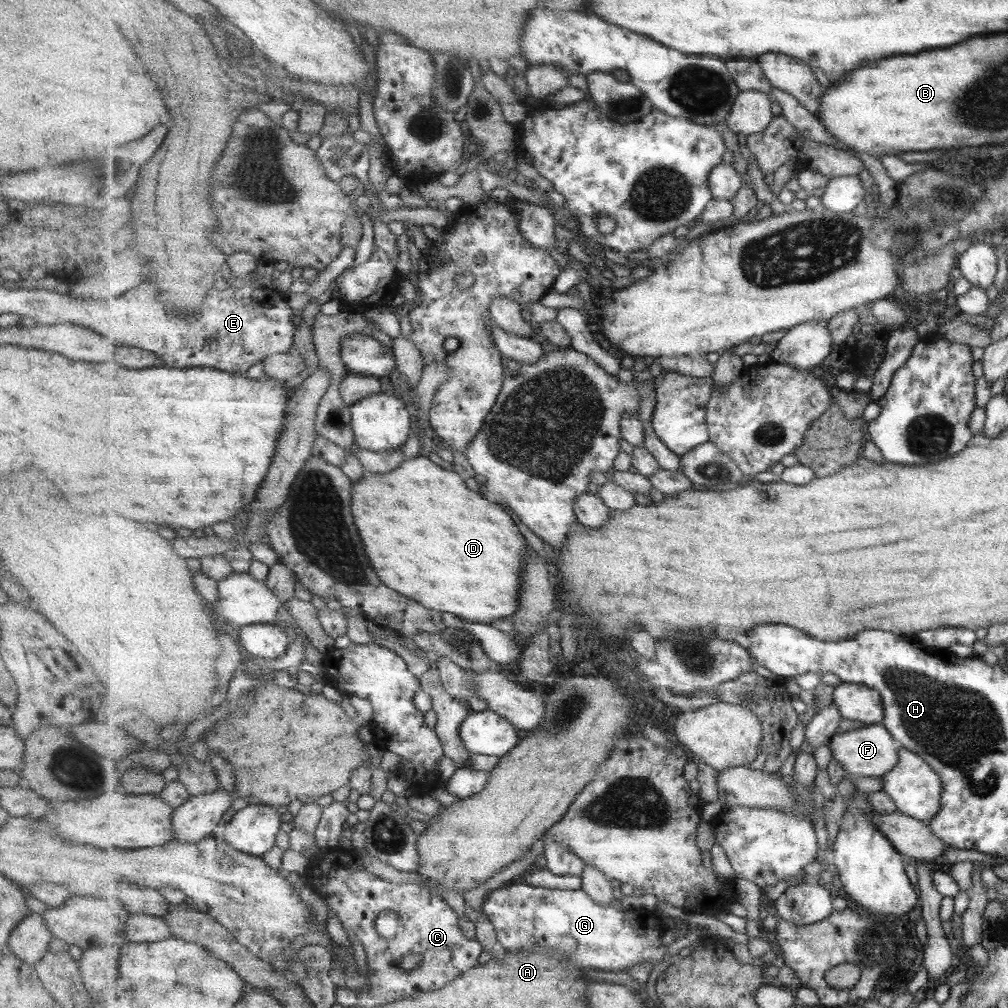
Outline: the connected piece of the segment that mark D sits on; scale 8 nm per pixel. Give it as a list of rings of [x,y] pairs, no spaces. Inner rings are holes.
[[[418,455],[388,473],[366,472],[352,484],[352,498],[353,516],[357,516],[357,528],[361,528],[365,552],[369,552],[377,576],[381,576],[389,588],[405,592],[404,595],[413,600],[421,600],[421,604],[433,611],[449,612],[464,621],[487,626],[497,618],[517,614],[517,608],[521,608],[517,600],[521,558],[529,546],[503,507],[489,502],[479,492],[471,492],[453,469],[442,468],[428,457]]]

